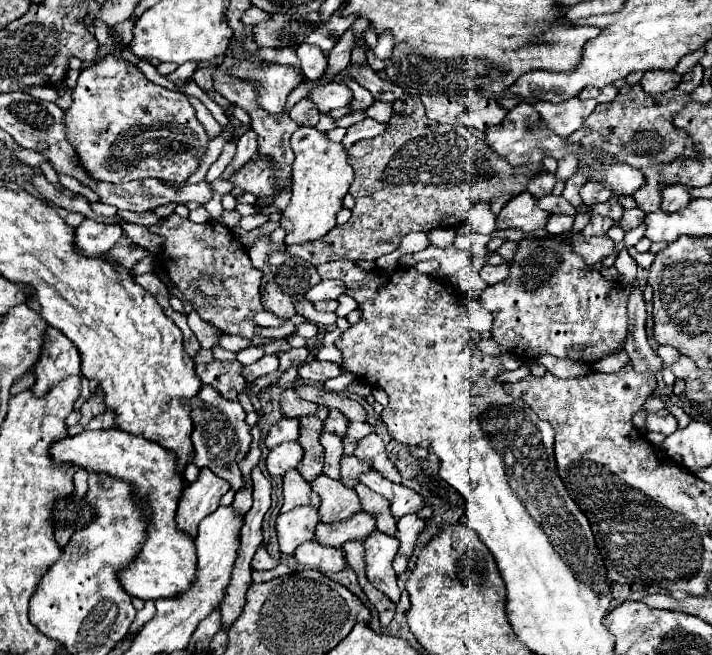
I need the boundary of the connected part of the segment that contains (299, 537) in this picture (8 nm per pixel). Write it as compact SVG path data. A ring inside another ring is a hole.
M311 505L291 509L289 513L281 513L277 517L277 535L281 553L293 555L299 545L313 541L317 523L319 523L319 513Z

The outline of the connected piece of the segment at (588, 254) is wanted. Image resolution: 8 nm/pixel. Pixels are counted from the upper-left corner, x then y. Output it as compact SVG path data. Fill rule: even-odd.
M579 233L571 235L571 245L573 249L585 259L587 265L595 265L601 263L605 257L609 257L611 253L615 253L615 241L605 237L583 237Z

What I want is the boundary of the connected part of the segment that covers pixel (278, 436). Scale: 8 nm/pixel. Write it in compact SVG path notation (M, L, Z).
M283 417L279 423L275 423L267 437L265 437L265 445L269 449L273 449L275 445L281 445L285 441L297 441L299 439L299 419L287 419Z

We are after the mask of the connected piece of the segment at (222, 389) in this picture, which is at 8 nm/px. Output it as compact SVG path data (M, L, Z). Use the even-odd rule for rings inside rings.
M213 361L209 365L197 365L197 375L203 383L213 385L229 401L237 401L239 393L247 389L241 369L243 365L239 361Z

